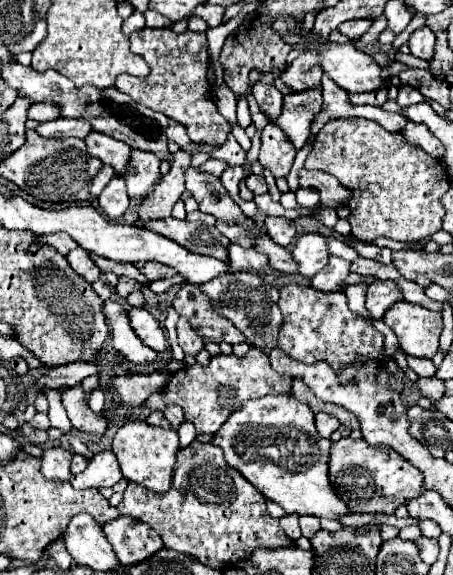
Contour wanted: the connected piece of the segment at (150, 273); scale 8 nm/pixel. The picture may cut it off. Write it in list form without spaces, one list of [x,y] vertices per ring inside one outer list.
[[[145,262],[145,264],[135,264],[135,266],[141,270],[141,274],[143,274],[149,282],[151,282],[151,280],[163,280],[163,278],[167,278],[167,276],[175,276],[173,268],[161,264],[161,262]]]

